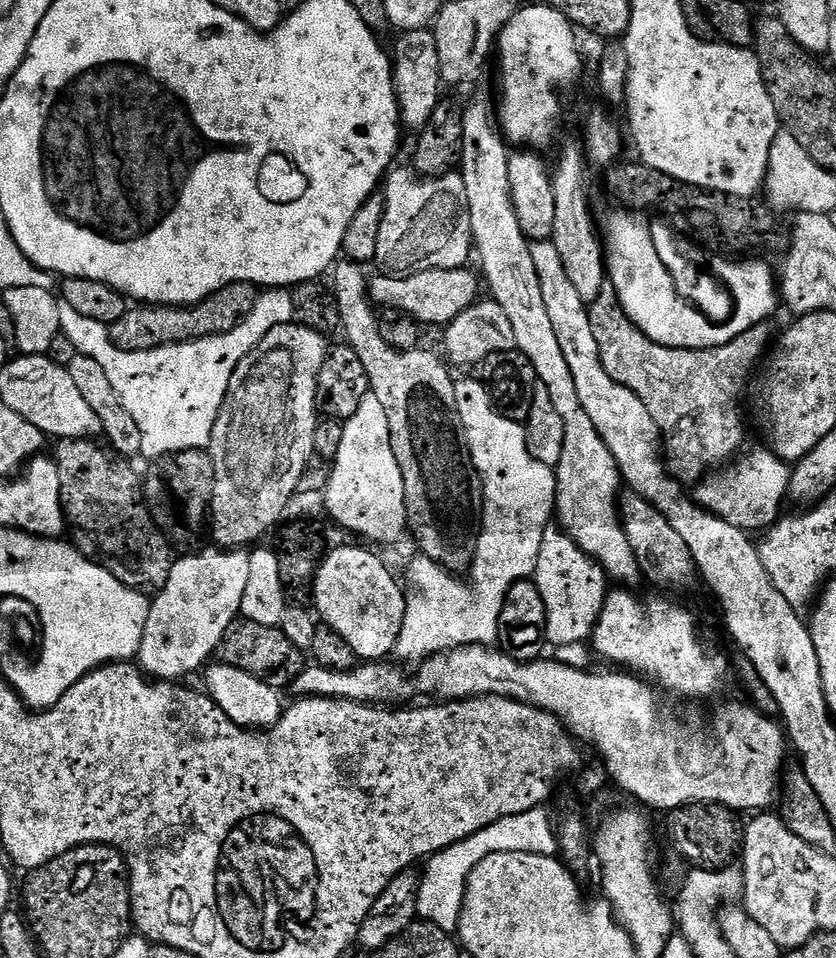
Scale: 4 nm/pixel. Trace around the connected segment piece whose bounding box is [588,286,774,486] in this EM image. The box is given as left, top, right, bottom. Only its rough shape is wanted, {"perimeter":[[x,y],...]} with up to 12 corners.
{"perimeter":[[605,286],[588,309],[614,382],[638,394],[688,486],[744,444],[740,399],[773,343],[667,348]]}

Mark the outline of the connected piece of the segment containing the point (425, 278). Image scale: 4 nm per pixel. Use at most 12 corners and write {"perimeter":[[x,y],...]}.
{"perimeter":[[471,267],[376,274],[373,305],[446,326],[481,295]]}

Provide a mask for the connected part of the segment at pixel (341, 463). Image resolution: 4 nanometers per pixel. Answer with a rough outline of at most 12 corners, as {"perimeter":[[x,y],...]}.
{"perimeter":[[374,395],[343,421],[322,500],[392,544],[408,528],[390,422]]}

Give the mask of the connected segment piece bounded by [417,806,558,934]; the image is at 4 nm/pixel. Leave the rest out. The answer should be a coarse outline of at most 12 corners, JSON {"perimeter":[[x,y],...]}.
{"perimeter":[[547,807],[526,810],[436,853],[417,910],[460,927],[474,866],[499,852],[556,856]]}

